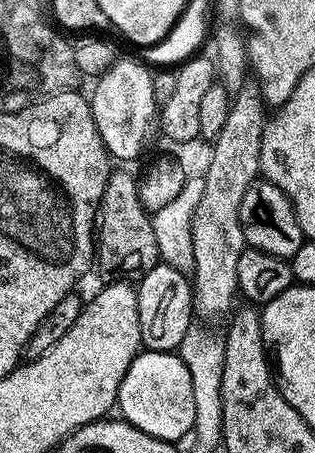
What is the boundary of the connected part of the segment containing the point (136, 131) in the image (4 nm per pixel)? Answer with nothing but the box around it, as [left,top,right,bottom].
[88,57,161,161]

